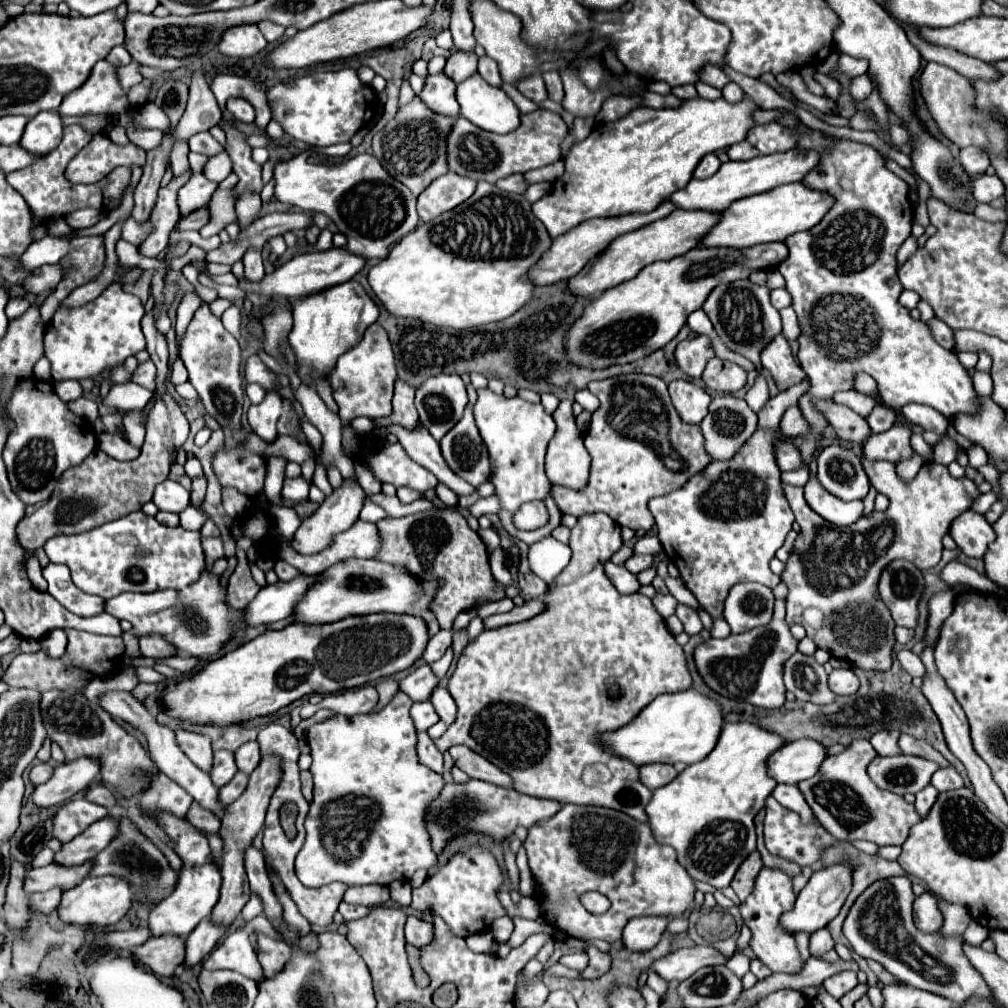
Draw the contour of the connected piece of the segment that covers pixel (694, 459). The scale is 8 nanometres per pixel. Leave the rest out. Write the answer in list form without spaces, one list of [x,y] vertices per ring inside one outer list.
[[[622,374],[616,378],[590,382],[588,390],[600,400],[600,408],[592,414],[590,428],[584,432],[584,444],[592,456],[590,480],[582,490],[570,490],[556,484],[552,486],[550,494],[562,514],[572,514],[580,518],[584,514],[604,512],[620,526],[632,530],[650,530],[654,526],[654,516],[648,510],[648,500],[678,490],[682,484],[686,484],[686,480],[690,480],[690,476],[696,476],[712,462],[710,456],[706,456],[702,430],[700,426],[690,426],[682,422],[676,408],[672,406],[666,382],[658,376]]]

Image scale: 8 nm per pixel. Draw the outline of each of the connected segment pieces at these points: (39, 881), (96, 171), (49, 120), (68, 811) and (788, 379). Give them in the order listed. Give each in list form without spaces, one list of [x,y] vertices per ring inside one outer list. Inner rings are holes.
[[[86,860],[82,866],[60,866],[60,864],[48,864],[44,868],[32,868],[26,872],[24,890],[28,894],[32,892],[48,892],[52,888],[62,888],[62,892],[74,888],[78,882],[82,882],[92,868],[92,860]]]
[[[94,134],[90,144],[86,144],[86,148],[82,148],[66,166],[66,180],[74,182],[74,184],[94,184],[98,180],[102,180],[104,176],[108,176],[110,170],[118,168],[118,166],[142,166],[146,162],[146,152],[134,144],[124,144],[118,146],[114,144],[106,134]]]
[[[48,110],[48,112],[38,112],[24,130],[24,136],[20,140],[20,144],[34,152],[34,154],[48,154],[52,152],[60,140],[62,140],[62,116],[58,114],[58,110]]]
[[[86,798],[70,800],[58,810],[54,818],[54,836],[60,842],[70,842],[78,834],[82,834],[92,822],[104,818],[106,814],[108,810],[104,806],[88,802]]]
[[[782,334],[776,336],[762,350],[762,366],[770,372],[772,380],[776,382],[776,388],[780,392],[788,390],[794,384],[800,384],[806,378],[806,374],[802,372],[802,368],[794,360],[794,356],[790,352],[790,346],[788,346],[788,342]]]

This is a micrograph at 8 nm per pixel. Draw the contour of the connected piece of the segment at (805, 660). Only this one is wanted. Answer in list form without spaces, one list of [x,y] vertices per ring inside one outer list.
[[[802,652],[792,654],[784,664],[784,684],[798,700],[830,704],[836,698],[836,694],[828,688],[828,674],[824,666],[818,664],[814,656],[806,656]]]

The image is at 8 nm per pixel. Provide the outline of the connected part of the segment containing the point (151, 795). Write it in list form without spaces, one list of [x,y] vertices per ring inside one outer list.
[[[158,772],[142,796],[136,798],[140,810],[170,810],[180,818],[186,816],[188,804],[192,804],[192,796],[162,772]]]

